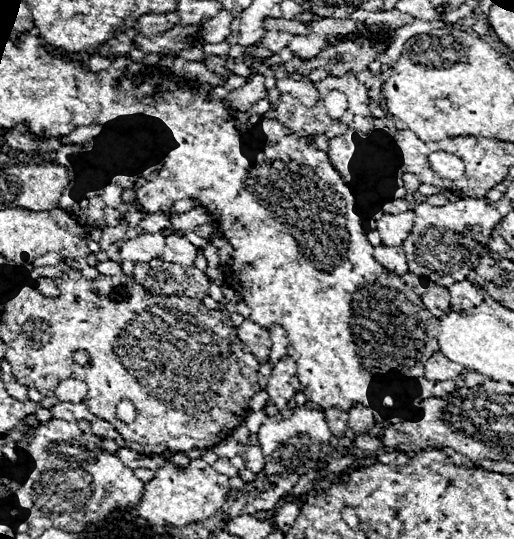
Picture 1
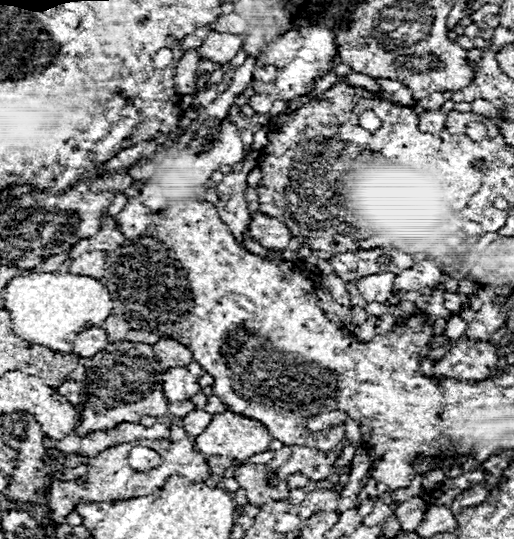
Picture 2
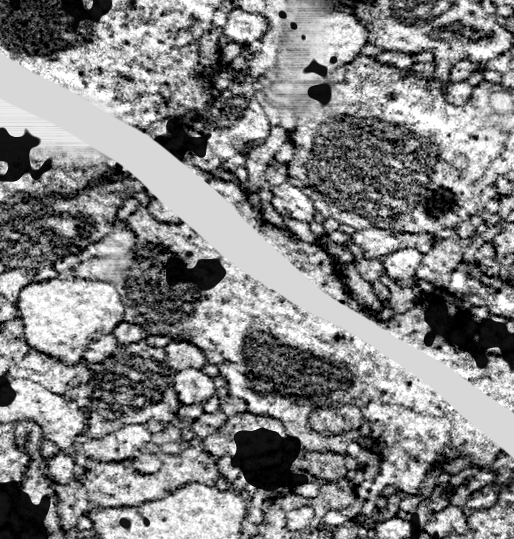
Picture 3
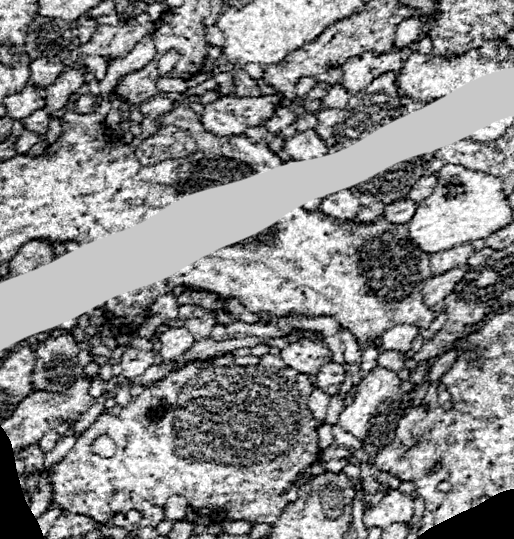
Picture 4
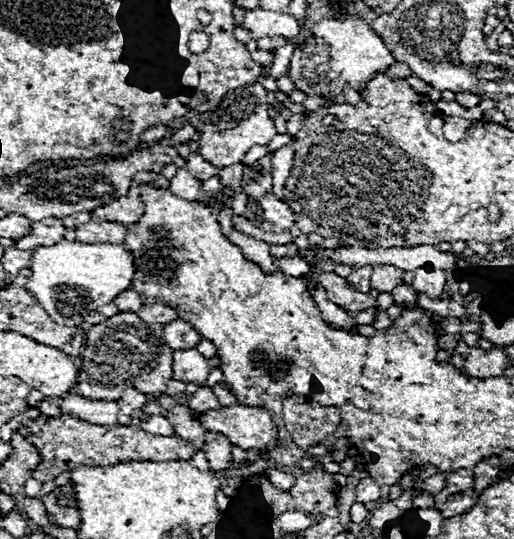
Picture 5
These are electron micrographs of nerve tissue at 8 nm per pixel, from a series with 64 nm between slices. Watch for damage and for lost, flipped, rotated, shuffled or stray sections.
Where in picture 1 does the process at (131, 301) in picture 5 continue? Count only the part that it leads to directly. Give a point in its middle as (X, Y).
(436, 298)

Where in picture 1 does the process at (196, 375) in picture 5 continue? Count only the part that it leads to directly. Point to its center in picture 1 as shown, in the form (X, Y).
(393, 227)

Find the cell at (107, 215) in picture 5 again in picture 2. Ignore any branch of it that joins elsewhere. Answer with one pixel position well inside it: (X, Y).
(109, 238)

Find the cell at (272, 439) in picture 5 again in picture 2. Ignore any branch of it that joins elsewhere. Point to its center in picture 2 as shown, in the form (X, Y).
(232, 436)

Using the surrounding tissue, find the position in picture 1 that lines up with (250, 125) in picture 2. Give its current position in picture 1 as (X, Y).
(241, 446)

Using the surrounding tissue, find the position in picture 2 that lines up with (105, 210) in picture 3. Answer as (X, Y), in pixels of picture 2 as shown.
(98, 207)

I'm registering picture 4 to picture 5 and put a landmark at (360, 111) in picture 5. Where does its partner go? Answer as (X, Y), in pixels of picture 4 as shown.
(268, 479)

